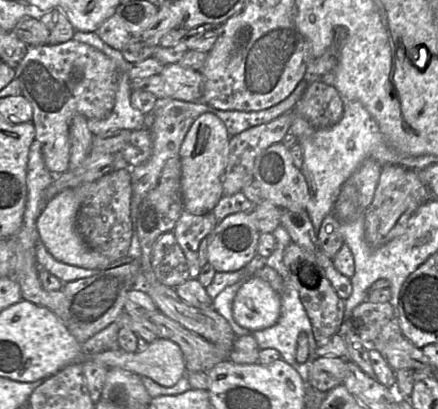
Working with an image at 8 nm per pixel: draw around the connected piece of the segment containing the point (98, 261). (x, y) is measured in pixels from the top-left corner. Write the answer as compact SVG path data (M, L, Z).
M75 188L65 189L54 198L48 200L36 222L39 240L58 261L85 269L104 269L113 263L113 261L105 255L91 249L78 232L77 216L79 208L80 199Z

